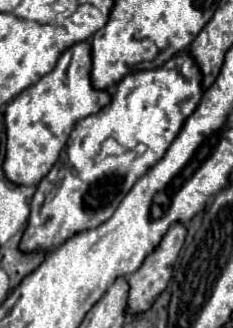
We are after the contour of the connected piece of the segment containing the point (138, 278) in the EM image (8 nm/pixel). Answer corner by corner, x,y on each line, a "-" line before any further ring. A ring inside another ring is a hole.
175,222
163,236
161,244
145,258
143,266
127,276
131,284
127,308
131,312
147,310
153,304
153,300
165,290
173,274
173,262
181,252
185,236
187,236
185,224

